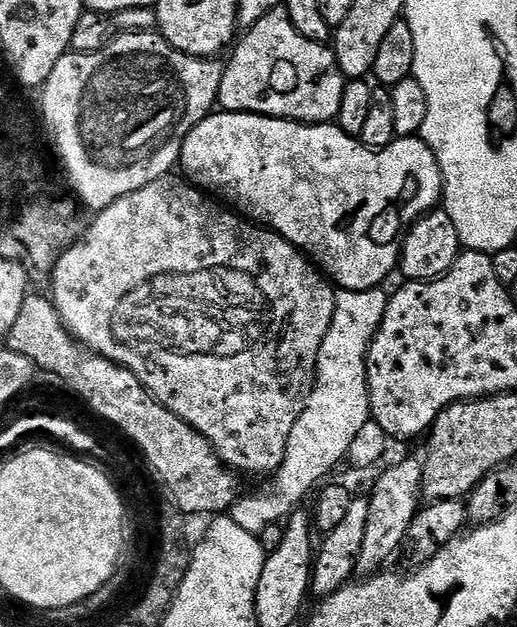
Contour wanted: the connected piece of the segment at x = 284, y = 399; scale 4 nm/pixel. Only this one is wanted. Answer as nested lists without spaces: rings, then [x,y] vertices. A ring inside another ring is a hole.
[[[169,175],[154,179],[154,183],[146,183],[146,187],[110,203],[110,207],[99,210],[93,216],[92,224],[84,236],[69,246],[57,259],[50,270],[50,276],[50,300],[69,333],[85,349],[92,350],[115,365],[129,369],[148,388],[158,403],[174,411],[178,419],[194,427],[212,444],[227,468],[241,474],[275,474],[284,461],[286,443],[290,443],[290,431],[294,431],[294,423],[298,423],[298,415],[302,415],[304,404],[312,394],[316,382],[318,351],[322,347],[326,331],[330,331],[330,319],[334,319],[336,306],[337,290],[330,284],[329,278],[300,250],[295,249],[286,238],[279,237],[270,227],[237,215],[204,190],[197,189],[183,176]]]

